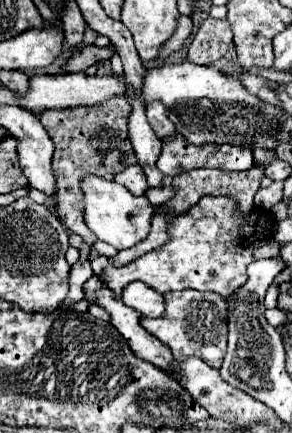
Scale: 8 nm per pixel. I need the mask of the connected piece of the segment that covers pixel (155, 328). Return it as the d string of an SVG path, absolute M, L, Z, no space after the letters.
M167 292L165 314L161 318L141 318L141 326L167 344L175 358L201 358L207 366L219 368L227 348L227 306L225 298L213 292Z

